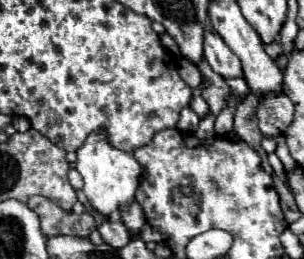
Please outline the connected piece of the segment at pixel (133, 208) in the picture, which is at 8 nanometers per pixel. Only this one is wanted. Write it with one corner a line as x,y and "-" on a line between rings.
132,202
126,210
120,210
120,214
122,214
122,222
126,224
130,236
132,238
140,238
140,230
146,224
146,218
142,214
142,208
136,202

